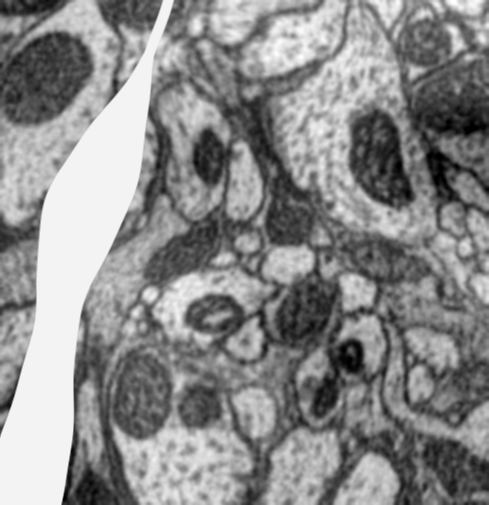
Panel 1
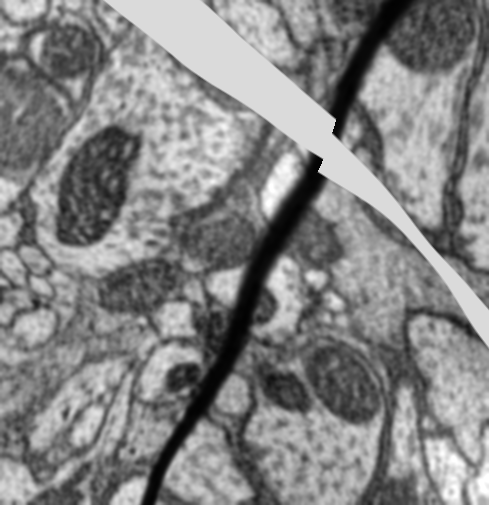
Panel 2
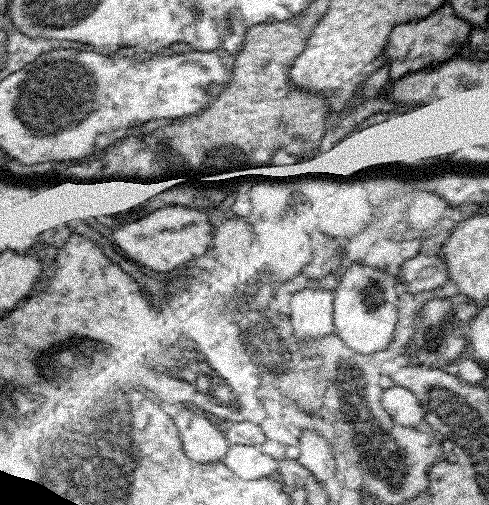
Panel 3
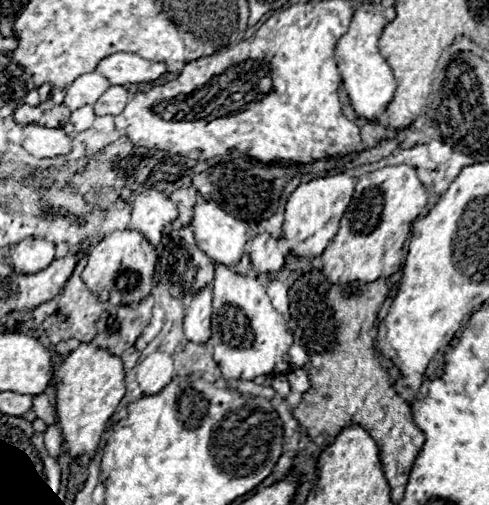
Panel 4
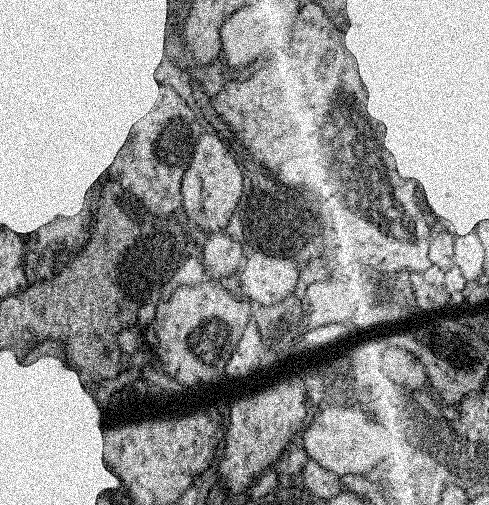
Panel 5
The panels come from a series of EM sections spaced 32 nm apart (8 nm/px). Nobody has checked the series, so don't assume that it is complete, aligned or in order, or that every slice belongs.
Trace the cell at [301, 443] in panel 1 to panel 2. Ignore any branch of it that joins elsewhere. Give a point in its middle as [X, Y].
[187, 455]

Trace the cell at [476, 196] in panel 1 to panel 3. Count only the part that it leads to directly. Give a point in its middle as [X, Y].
[202, 440]

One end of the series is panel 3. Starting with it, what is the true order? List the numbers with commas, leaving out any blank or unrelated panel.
3, 5, 4, 2, 1

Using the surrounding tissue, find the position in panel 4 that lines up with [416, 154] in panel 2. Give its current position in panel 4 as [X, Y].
[422, 311]

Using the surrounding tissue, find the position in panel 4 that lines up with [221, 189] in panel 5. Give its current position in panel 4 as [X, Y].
[305, 214]

